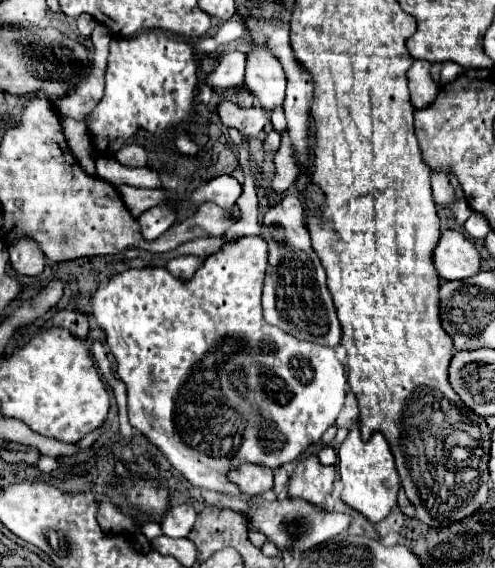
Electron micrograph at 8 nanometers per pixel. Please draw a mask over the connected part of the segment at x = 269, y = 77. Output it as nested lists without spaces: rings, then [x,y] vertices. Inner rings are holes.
[[[250,49],[246,53],[246,79],[248,91],[258,97],[258,103],[272,113],[272,109],[284,103],[286,75],[280,61],[268,49]]]

